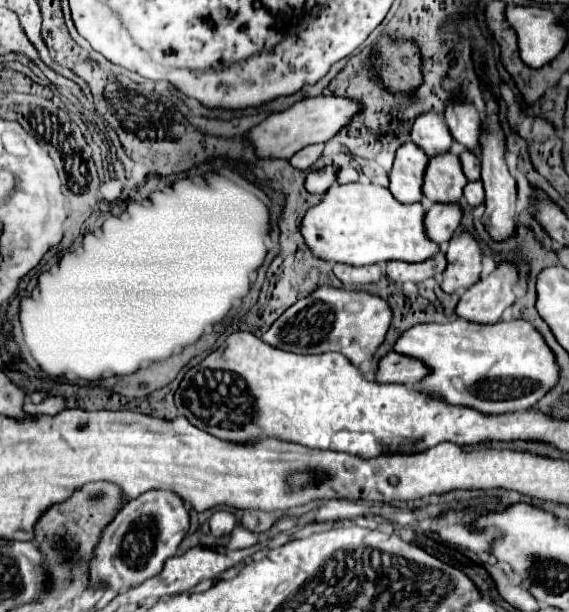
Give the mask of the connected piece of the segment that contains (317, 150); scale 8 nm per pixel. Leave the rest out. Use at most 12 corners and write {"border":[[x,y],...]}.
{"border":[[313,144],[289,158],[297,170],[307,170],[323,152],[323,144]]}

